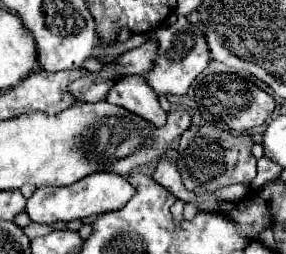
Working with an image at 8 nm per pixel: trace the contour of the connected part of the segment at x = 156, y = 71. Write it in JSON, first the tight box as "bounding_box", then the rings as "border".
{"bounding_box":[147,16,211,94],"border":[[[179,16],[175,24],[169,28],[159,28],[155,32],[155,38],[159,42],[159,58],[155,62],[155,68],[147,74],[147,84],[155,90],[155,94],[185,94],[193,80],[209,66],[211,52],[209,44],[205,40],[205,32],[199,24],[193,24],[187,16]]]}

